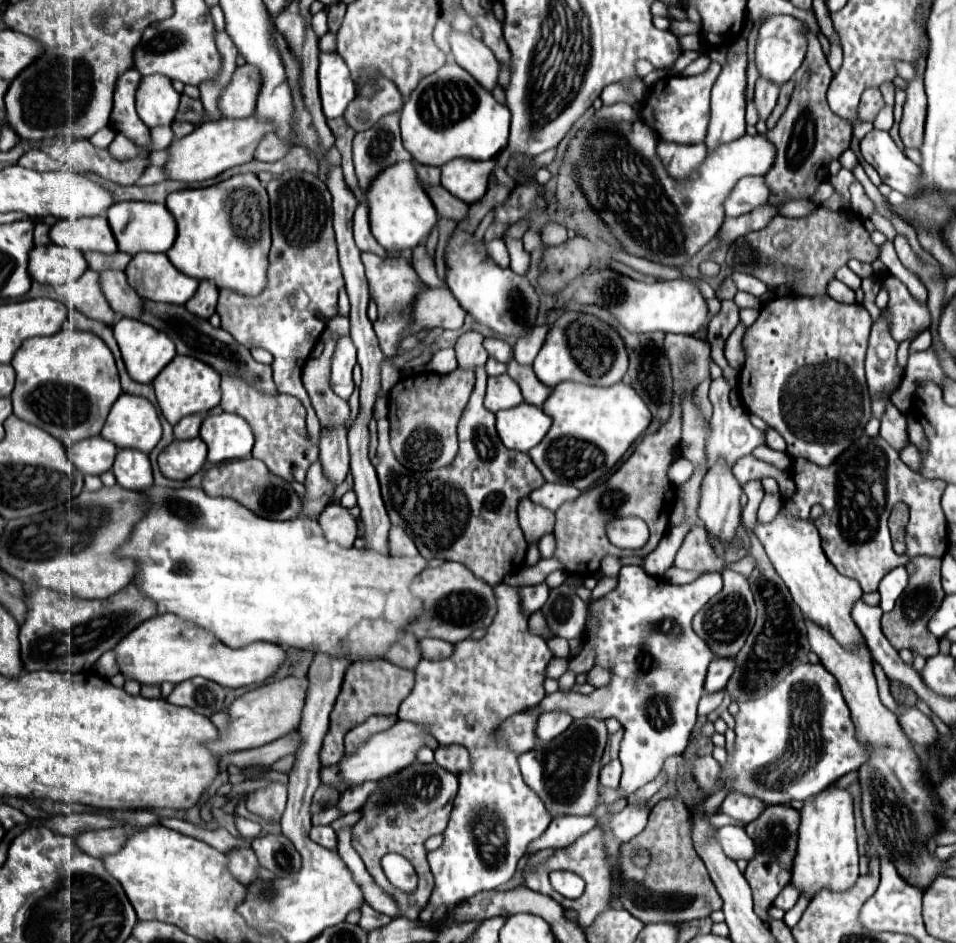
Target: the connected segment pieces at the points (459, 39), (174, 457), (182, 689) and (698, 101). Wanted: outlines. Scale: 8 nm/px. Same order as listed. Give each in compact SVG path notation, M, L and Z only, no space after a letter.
M455 29L449 33L449 45L457 65L469 71L477 81L481 81L481 85L491 91L499 75L499 61L495 59L493 51L471 33L461 33Z
M197 437L189 441L173 441L161 455L159 467L167 479L185 481L199 473L207 461L207 445Z
M187 679L183 683L177 683L171 695L167 697L169 703L189 707L195 713L201 713L205 717L221 711L225 701L225 687L209 681L209 679Z
M711 61L709 69L693 77L665 77L651 87L649 97L643 103L643 117L649 127L657 131L659 137L673 143L701 143L709 127L709 95L711 87L721 71L717 61Z

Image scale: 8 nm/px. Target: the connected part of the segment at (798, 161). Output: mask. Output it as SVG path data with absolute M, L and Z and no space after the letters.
M803 25L803 33L809 37L809 49L801 69L795 73L795 91L781 121L775 125L775 129L767 131L767 139L775 145L777 155L773 167L765 175L765 183L773 195L785 199L811 199L817 187L827 179L829 163L839 159L841 153L849 149L853 133L853 125L847 119L831 113L827 105L825 95L833 71L827 65L817 35L811 33L807 25Z

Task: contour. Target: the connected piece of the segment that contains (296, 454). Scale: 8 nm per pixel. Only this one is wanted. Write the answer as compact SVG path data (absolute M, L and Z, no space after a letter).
M223 371L221 373L221 407L229 413L241 415L255 431L257 443L253 447L253 457L261 459L269 471L277 477L283 477L285 481L305 481L305 473L311 463L319 459L319 447L309 439L307 427L305 427L305 407L301 401L286 394L269 395L249 383L243 381L243 377Z

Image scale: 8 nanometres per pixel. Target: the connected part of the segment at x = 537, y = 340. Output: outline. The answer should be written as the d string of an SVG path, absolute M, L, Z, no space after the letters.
M541 325L541 327L535 327L527 337L517 339L517 343L513 347L515 361L519 361L521 365L531 365L533 359L535 359L535 355L541 349L545 337L547 337L547 331L549 331L549 327L547 325Z

